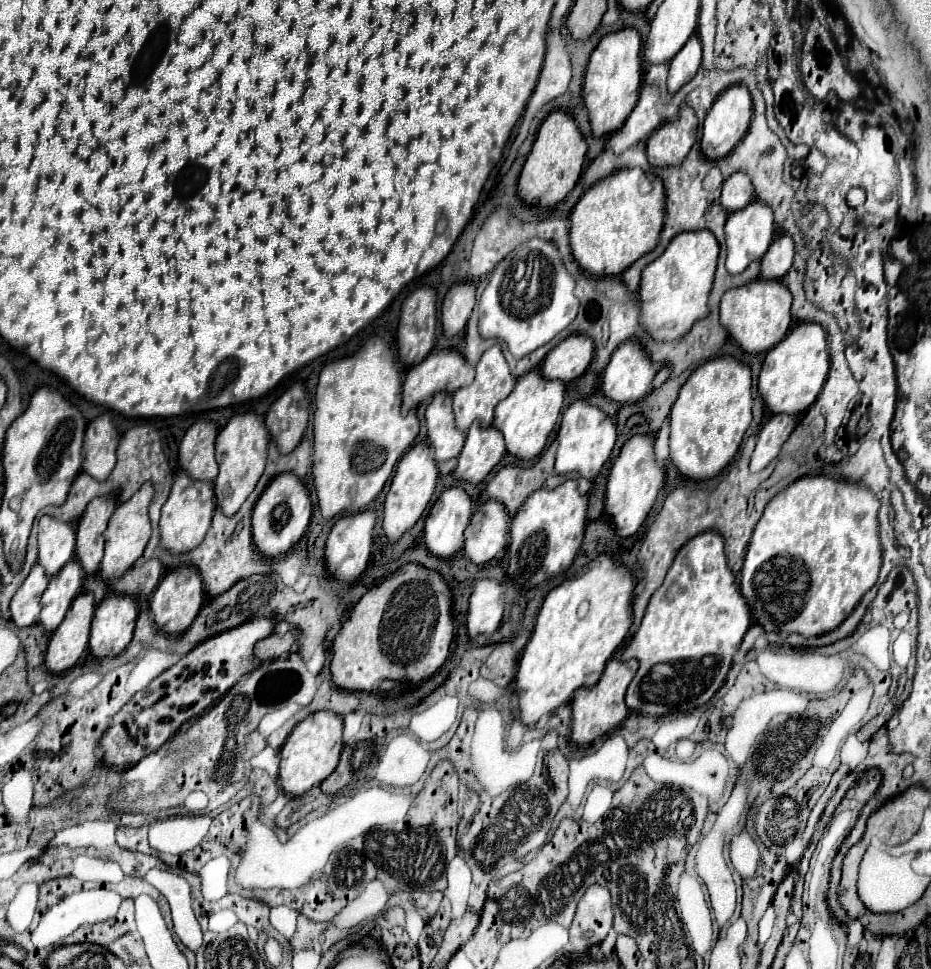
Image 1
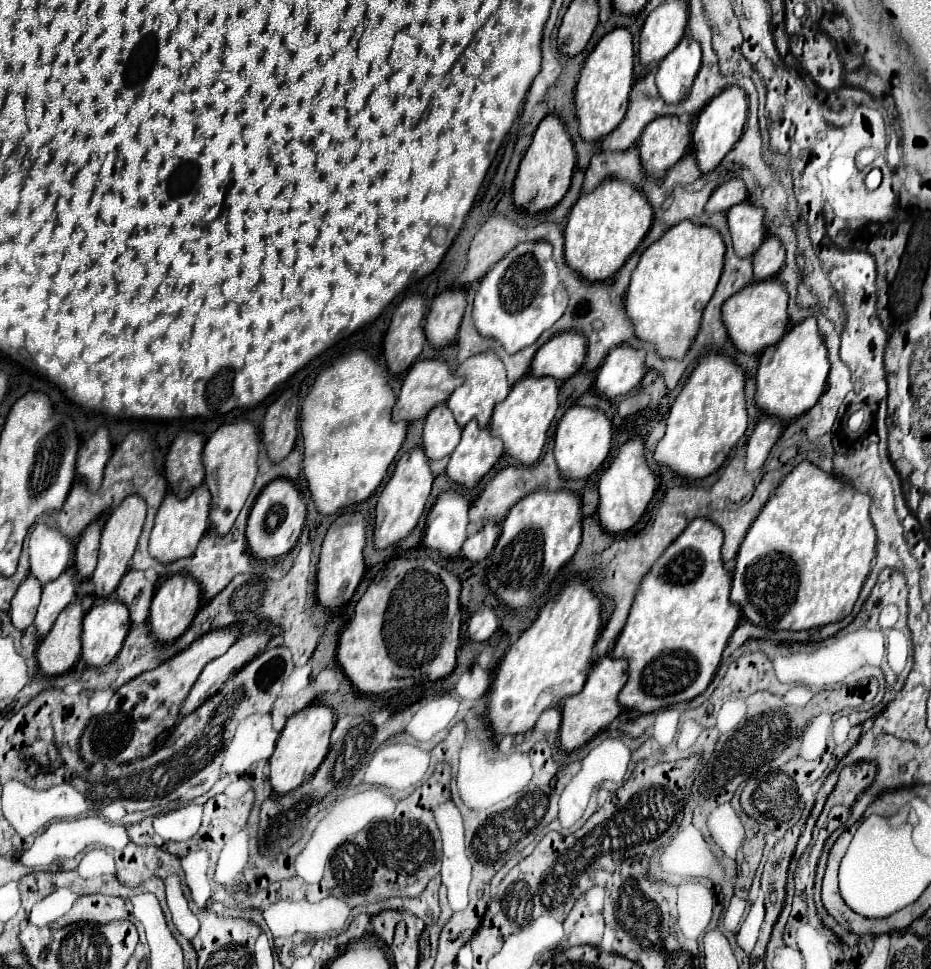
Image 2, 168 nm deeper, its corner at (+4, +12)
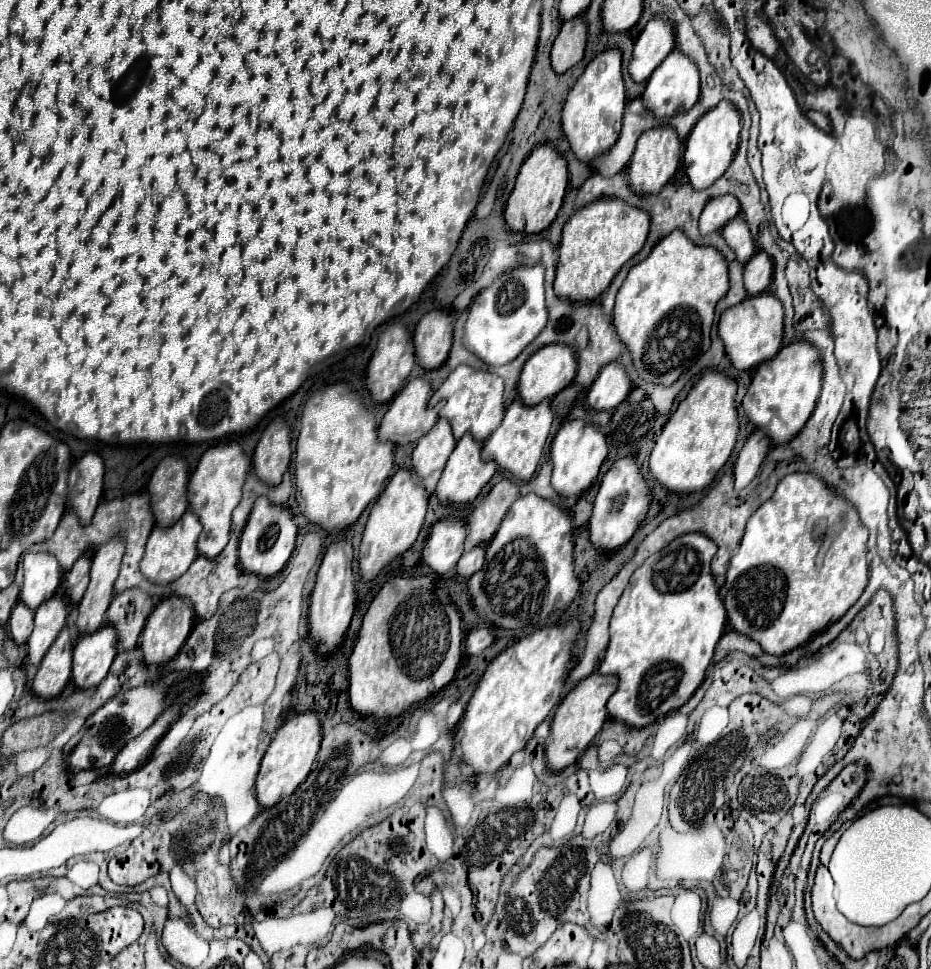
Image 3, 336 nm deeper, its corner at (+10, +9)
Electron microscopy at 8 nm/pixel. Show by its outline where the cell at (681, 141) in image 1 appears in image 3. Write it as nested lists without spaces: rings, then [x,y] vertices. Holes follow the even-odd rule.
[[[655,127],[645,131],[639,137],[631,163],[627,167],[631,189],[637,195],[655,195],[657,191],[661,191],[669,183],[669,179],[675,175],[681,155],[683,155],[683,143],[679,141],[677,133],[671,127]]]

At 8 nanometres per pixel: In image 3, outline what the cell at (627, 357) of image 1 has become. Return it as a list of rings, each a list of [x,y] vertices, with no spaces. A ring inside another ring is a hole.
[[[609,363],[593,381],[587,393],[587,405],[593,411],[613,411],[631,393],[631,381],[621,363]]]

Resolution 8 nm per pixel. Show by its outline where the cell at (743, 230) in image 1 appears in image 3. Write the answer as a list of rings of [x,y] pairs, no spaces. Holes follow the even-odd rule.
[[[741,215],[737,219],[733,219],[733,223],[727,223],[723,227],[721,235],[723,235],[725,243],[735,251],[735,257],[739,263],[747,263],[755,255],[755,241]]]

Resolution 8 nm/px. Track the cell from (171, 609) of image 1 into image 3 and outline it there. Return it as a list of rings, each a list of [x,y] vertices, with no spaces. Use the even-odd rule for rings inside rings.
[[[171,597],[155,607],[141,633],[141,651],[147,665],[171,661],[193,629],[193,607]]]

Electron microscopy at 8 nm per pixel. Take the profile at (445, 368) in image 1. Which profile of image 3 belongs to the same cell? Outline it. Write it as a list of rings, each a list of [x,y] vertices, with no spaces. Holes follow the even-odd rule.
[[[423,379],[409,381],[389,405],[379,427],[379,441],[409,445],[427,435],[439,419],[439,405],[429,407],[429,391],[431,387]]]

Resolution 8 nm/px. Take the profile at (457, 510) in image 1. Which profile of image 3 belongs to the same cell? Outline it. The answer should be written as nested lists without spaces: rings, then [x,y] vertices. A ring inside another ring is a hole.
[[[439,521],[431,527],[431,535],[423,547],[423,563],[437,575],[455,569],[463,555],[463,541],[467,527],[461,521]]]

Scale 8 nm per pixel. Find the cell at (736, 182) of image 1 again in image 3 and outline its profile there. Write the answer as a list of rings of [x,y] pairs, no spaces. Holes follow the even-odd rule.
[[[723,195],[717,199],[711,199],[701,217],[699,217],[699,233],[701,235],[709,235],[713,231],[723,229],[731,219],[735,219],[741,211],[741,205],[737,203],[737,199],[733,195]]]

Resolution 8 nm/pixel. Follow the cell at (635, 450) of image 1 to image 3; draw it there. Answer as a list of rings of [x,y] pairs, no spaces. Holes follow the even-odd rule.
[[[623,457],[619,459],[603,477],[601,489],[595,497],[593,505],[593,515],[589,521],[589,535],[591,543],[599,553],[613,553],[621,549],[637,531],[641,521],[645,519],[651,503],[651,491],[637,469],[633,457]]]

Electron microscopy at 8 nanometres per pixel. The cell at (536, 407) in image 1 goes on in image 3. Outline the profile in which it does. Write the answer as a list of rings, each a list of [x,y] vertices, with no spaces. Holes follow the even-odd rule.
[[[519,399],[513,401],[511,407],[505,411],[505,417],[503,417],[501,425],[483,443],[483,451],[481,451],[483,461],[495,461],[501,469],[513,473],[521,481],[529,481],[535,475],[537,465],[541,461],[551,423],[553,423],[553,413],[549,409],[549,401],[543,401],[535,407],[523,405]]]

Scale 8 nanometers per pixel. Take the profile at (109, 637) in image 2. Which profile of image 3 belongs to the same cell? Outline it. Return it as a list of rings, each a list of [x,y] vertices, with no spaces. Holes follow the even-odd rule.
[[[101,627],[93,635],[79,637],[73,651],[73,685],[77,689],[93,689],[105,677],[117,655],[117,635],[109,627]]]

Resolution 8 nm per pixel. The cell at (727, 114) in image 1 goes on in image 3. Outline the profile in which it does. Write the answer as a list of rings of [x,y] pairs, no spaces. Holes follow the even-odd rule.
[[[721,101],[715,109],[707,111],[697,121],[685,143],[685,153],[683,153],[685,173],[695,191],[703,191],[711,187],[727,171],[739,145],[739,131],[741,131],[741,115],[729,101]]]

